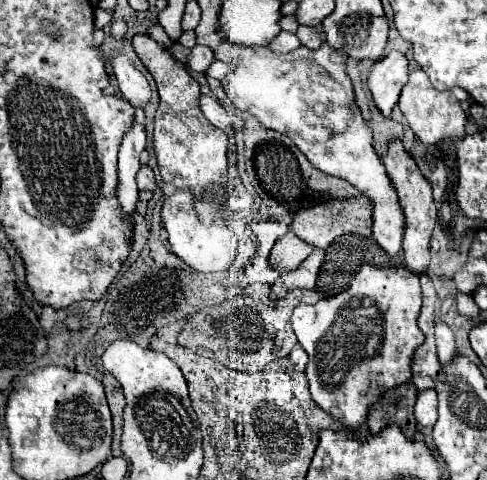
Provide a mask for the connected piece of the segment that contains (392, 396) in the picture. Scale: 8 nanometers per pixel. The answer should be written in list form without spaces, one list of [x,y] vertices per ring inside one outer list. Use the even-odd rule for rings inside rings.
[[[411,382],[385,392],[381,400],[375,404],[375,408],[371,408],[369,412],[369,420],[367,420],[369,430],[377,434],[387,426],[399,426],[409,440],[415,440],[417,422],[413,416],[413,406],[415,406],[417,394],[419,390]]]

